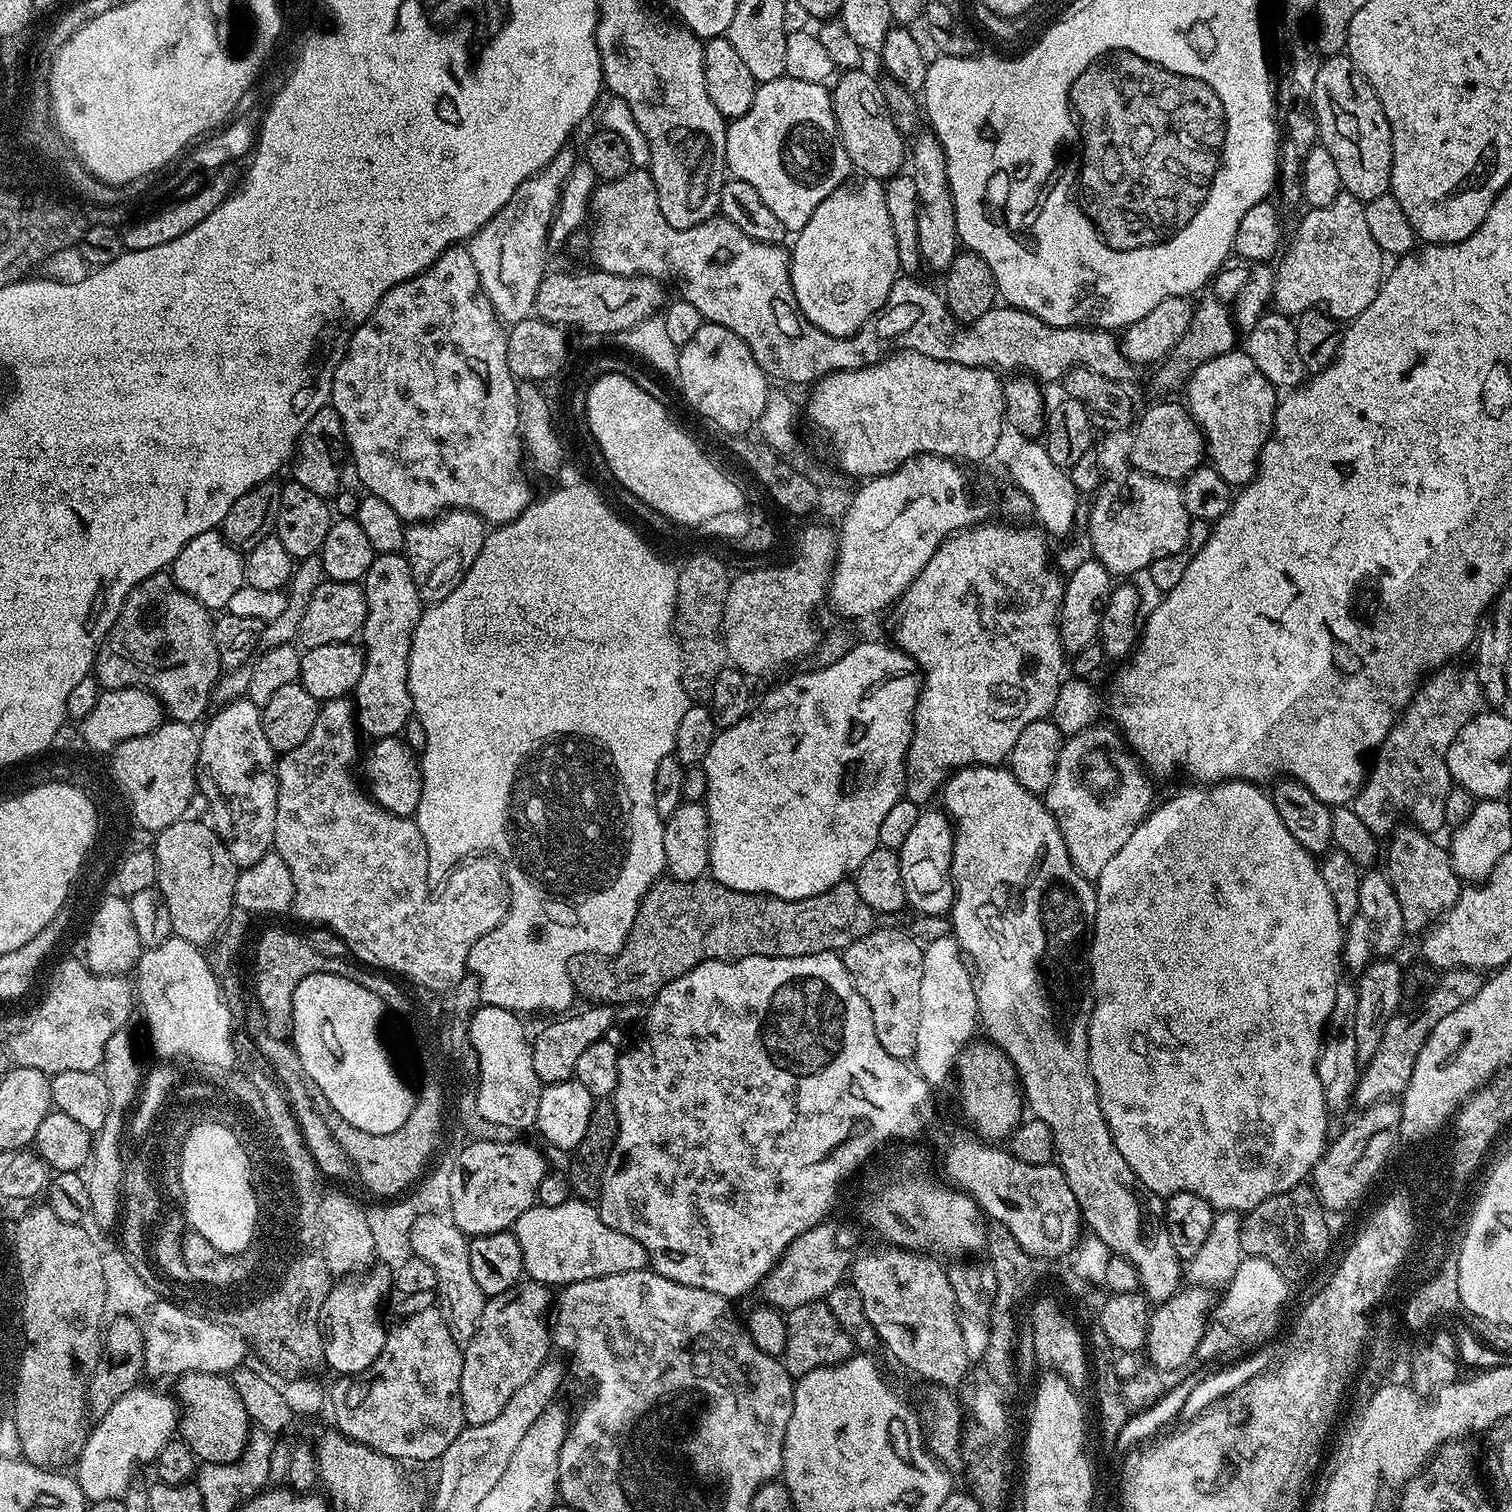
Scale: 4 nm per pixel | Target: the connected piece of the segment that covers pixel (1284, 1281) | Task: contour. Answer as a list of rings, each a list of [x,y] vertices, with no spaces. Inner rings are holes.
[[[1244,1256],[1237,1272],[1223,1289],[1224,1297],[1219,1297],[1214,1308],[1215,1323],[1226,1326],[1237,1341],[1258,1340],[1268,1336],[1276,1328],[1280,1320],[1280,1311],[1288,1300],[1288,1277],[1274,1266],[1274,1262],[1266,1262],[1261,1256]]]

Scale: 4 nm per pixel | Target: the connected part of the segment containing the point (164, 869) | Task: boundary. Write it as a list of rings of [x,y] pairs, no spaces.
[[[191,818],[179,820],[155,835],[152,844],[155,862],[158,866],[156,885],[166,901],[170,913],[170,924],[173,935],[180,940],[188,941],[196,947],[209,945],[215,938],[226,916],[235,905],[233,898],[234,885],[239,876],[239,868],[225,844],[209,823],[196,822]]]

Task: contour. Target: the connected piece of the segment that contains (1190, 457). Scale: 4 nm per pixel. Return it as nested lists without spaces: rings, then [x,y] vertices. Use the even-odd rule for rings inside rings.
[[[1156,404],[1144,412],[1144,417],[1134,424],[1136,433],[1132,436],[1132,449],[1128,456],[1132,459],[1131,467],[1138,472],[1145,472],[1163,480],[1183,481],[1185,476],[1201,467],[1206,460],[1204,433],[1194,422],[1187,407],[1180,404]]]

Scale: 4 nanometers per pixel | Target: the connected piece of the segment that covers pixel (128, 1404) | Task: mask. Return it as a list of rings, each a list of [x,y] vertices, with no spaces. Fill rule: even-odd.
[[[137,1386],[118,1398],[106,1415],[95,1421],[78,1459],[74,1475],[89,1501],[123,1497],[133,1483],[132,1475],[139,1464],[151,1465],[156,1455],[178,1432],[178,1404],[171,1395]]]

